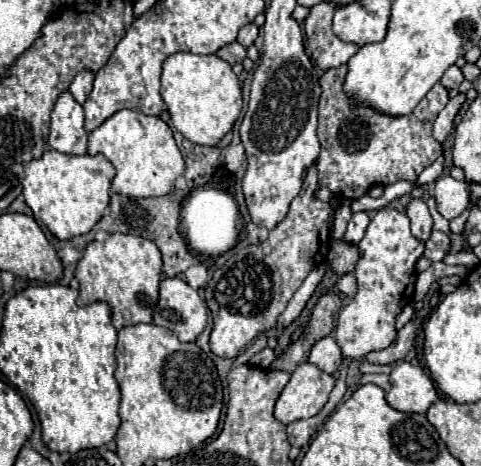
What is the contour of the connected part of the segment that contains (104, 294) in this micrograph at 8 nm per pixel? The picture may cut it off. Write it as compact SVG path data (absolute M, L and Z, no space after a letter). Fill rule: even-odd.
M109 234L105 242L93 240L83 258L77 264L75 278L79 280L79 306L87 306L93 302L107 302L113 312L113 326L121 330L127 324L151 322L153 310L159 298L159 282L163 276L161 252L155 242L147 238L139 238L133 234ZM123 310L131 312L131 320L123 318Z

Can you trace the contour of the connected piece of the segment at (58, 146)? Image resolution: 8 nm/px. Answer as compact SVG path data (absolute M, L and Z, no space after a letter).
M69 90L59 94L53 114L49 146L63 154L85 154L87 132L83 130L83 108Z

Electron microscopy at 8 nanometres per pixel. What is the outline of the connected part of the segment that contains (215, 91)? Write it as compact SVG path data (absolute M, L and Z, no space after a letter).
M191 52L171 54L163 62L161 96L171 114L173 126L193 144L215 146L235 124L241 112L241 88L231 66L215 54L199 56Z

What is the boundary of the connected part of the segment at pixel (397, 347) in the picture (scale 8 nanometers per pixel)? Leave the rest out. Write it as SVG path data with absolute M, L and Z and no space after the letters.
M417 320L407 322L407 324L397 332L395 340L393 340L387 348L383 348L383 350L379 350L379 352L369 352L365 358L367 358L369 362L377 362L377 364L393 364L393 362L405 358L405 354L407 354L409 348L413 346L417 328L419 328Z

